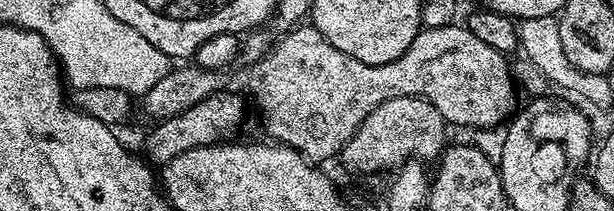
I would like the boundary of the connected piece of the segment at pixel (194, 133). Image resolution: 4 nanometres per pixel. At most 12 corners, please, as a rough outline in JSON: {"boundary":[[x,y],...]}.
{"boundary":[[217,92],[152,124],[142,156],[161,167],[242,127],[247,105]]}

